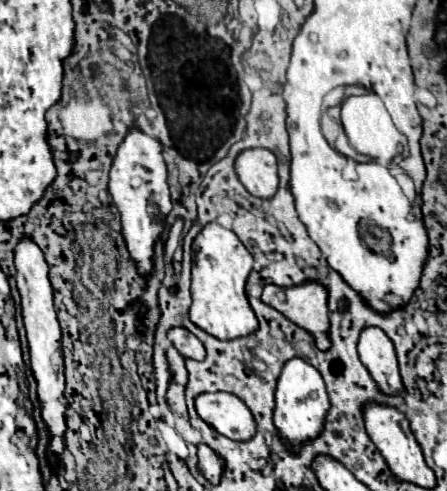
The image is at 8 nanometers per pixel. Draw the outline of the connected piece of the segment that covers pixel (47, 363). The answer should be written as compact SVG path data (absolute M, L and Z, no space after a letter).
M24 238L14 252L16 262L16 282L22 296L22 316L28 336L28 348L30 348L30 368L38 384L38 400L40 400L40 412L42 420L50 432L50 440L46 446L48 464L52 468L52 474L58 474L64 468L64 434L66 434L66 406L62 404L64 396L64 362L62 362L62 344L60 344L60 326L56 320L54 304L52 304L52 286L48 280L48 266L44 262L42 250L30 240Z

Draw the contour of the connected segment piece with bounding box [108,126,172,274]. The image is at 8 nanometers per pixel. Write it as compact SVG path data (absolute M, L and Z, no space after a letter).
M132 126L128 130L128 134L122 140L122 144L118 146L118 152L112 162L108 192L120 210L122 234L124 234L126 246L130 250L130 256L136 262L138 270L144 274L152 268L154 240L162 232L162 224L150 214L150 204L158 206L160 216L166 216L172 208L168 182L166 182L166 162L162 160L162 144L158 144L158 140L154 140L154 136L144 134L136 126Z

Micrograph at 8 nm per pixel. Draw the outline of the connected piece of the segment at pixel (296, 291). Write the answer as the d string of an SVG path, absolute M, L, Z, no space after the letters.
M308 280L306 284L298 284L290 288L264 284L260 300L282 312L294 324L312 332L316 338L316 346L320 350L330 348L328 306L326 306L328 292L324 284L318 284L318 280Z

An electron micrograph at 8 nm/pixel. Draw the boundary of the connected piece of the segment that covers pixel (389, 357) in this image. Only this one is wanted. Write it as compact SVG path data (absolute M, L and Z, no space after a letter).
M378 326L364 328L358 342L360 362L368 368L370 376L378 382L386 394L402 392L402 380L398 372L398 360L392 340Z

